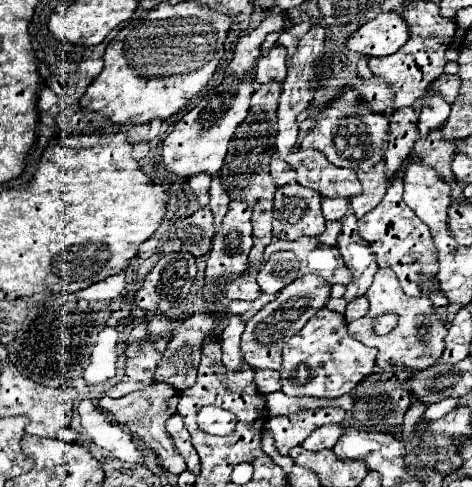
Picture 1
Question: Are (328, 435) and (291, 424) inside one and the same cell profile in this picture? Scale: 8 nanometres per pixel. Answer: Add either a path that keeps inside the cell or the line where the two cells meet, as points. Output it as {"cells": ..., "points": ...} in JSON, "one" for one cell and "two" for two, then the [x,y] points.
{"cells":"two","points":[[301,446],[301,444],[313,433],[314,428],[318,428],[319,426],[323,427],[324,425],[329,424],[340,424]]}

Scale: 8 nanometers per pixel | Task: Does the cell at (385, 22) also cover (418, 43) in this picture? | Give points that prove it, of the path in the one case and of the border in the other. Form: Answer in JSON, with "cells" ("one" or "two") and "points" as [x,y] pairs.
{"cells":"two","points":[[368,58],[392,55],[410,39],[410,28],[401,16],[400,11]]}

